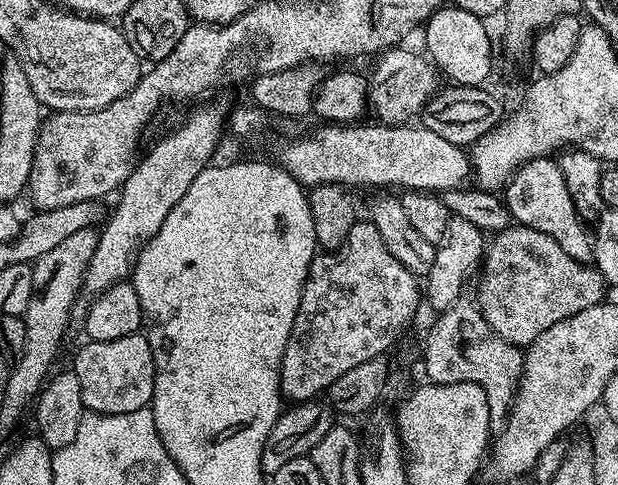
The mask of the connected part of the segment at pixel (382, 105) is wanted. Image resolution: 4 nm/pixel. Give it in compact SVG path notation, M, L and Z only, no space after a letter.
M394 46L382 51L376 57L377 65L373 68L373 77L367 80L367 100L377 111L376 119L383 124L404 124L412 121L413 115L420 113L425 103L438 91L439 72L422 53L421 56L409 46Z

